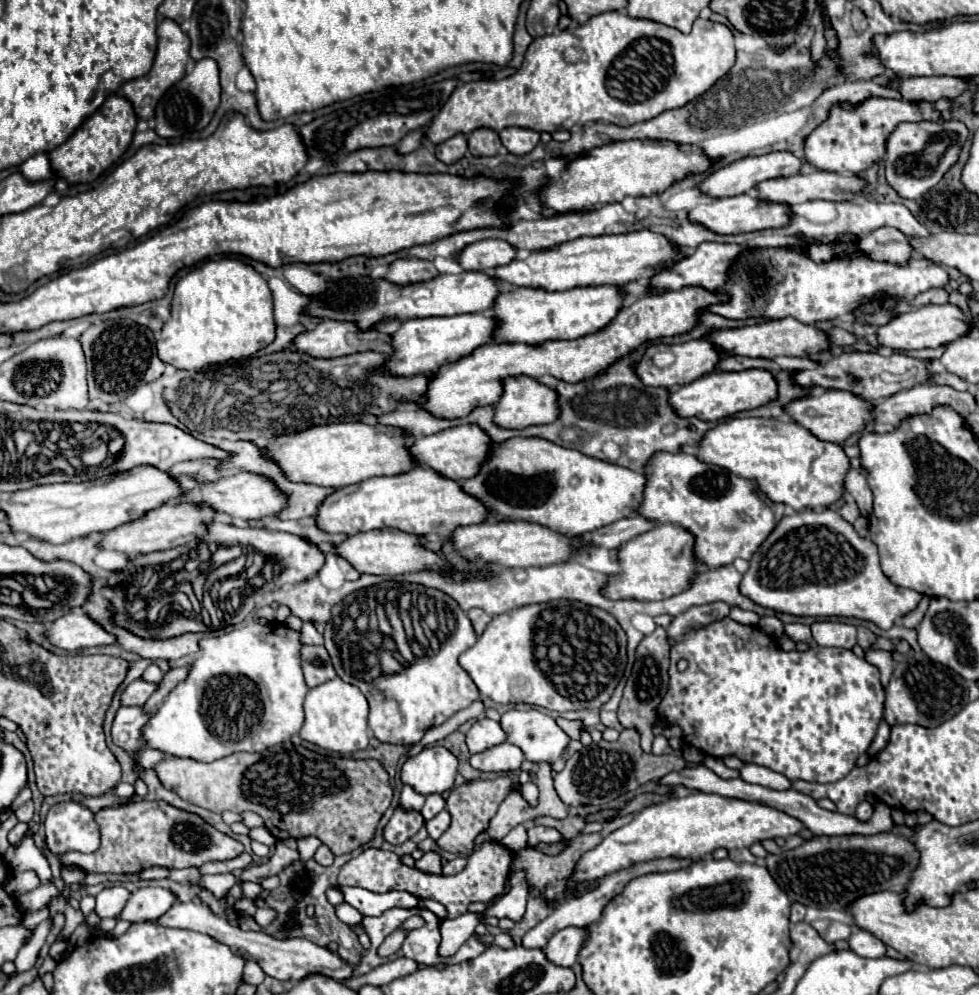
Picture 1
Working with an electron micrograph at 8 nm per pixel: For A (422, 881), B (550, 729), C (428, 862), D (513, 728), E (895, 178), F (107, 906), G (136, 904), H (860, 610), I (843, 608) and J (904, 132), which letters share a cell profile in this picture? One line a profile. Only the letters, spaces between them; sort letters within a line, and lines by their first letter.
A
B D
C
E J
F
G
H I

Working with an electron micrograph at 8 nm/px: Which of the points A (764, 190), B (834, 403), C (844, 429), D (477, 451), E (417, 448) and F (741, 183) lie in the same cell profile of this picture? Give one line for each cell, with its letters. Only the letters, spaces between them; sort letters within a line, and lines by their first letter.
A
B C
D E
F

